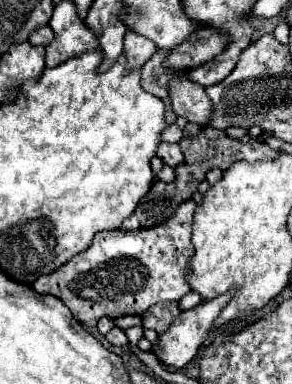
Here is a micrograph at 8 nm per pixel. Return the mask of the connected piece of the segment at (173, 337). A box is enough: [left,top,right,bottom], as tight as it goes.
[152,294,230,368]

